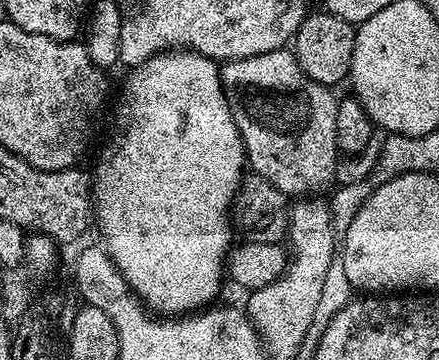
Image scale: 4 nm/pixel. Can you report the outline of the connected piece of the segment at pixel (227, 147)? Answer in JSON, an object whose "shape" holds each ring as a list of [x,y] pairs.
{"shape":[[[161,51],[147,57],[129,73],[132,74],[124,81],[124,90],[120,93],[120,106],[116,109],[117,115],[120,116],[116,121],[116,134],[101,151],[100,162],[96,165],[96,177],[94,173],[90,181],[94,217],[98,225],[100,221],[100,233],[104,236],[102,245],[108,250],[109,259],[118,267],[118,271],[124,276],[133,293],[143,301],[145,309],[161,318],[175,319],[211,306],[220,293],[220,284],[226,281],[226,262],[234,245],[234,240],[232,241],[234,221],[230,214],[233,212],[236,195],[240,192],[246,176],[244,140],[240,137],[234,115],[228,106],[217,62],[211,57],[204,57],[201,53],[191,51]]]}

